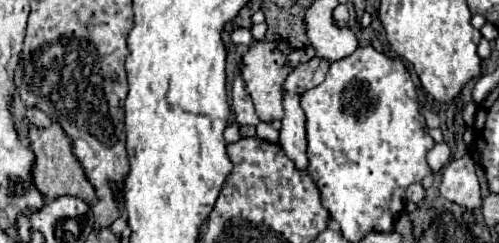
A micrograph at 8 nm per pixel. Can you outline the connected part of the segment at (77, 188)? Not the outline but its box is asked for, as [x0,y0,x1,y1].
[28,121,96,205]

